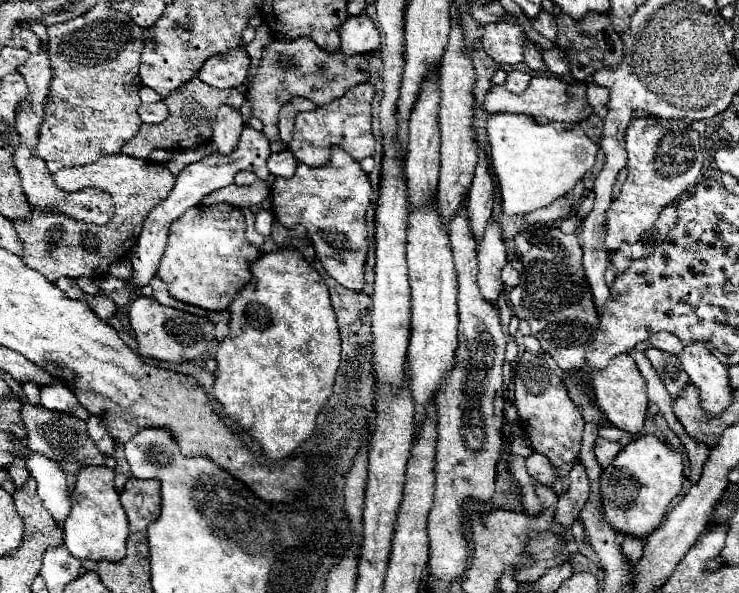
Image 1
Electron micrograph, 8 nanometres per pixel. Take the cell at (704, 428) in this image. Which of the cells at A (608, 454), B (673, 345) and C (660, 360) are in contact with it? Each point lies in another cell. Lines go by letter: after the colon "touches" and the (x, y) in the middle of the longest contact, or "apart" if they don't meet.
A: apart
B: apart
C: touches (682, 392)

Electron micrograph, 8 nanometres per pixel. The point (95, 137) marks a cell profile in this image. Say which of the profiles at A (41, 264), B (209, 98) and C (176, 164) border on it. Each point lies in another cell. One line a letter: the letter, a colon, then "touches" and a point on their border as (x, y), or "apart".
A: touches (86, 164)
B: touches (131, 138)
C: apart

